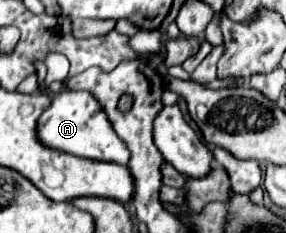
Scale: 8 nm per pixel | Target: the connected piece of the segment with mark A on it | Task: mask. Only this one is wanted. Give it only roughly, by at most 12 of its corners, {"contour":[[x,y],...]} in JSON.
{"contour":[[63,89],[37,119],[49,149],[127,165],[97,99]]}

